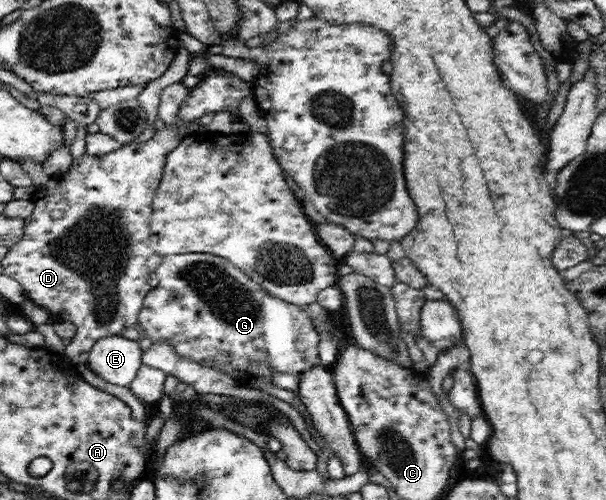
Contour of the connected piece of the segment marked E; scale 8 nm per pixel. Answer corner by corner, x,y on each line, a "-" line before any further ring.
123,336
106,337
93,346
87,364
97,376
126,389
144,362
143,352
139,341

